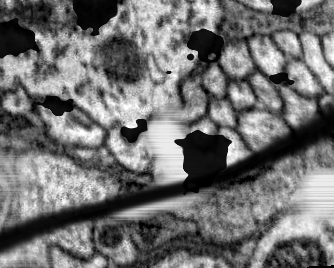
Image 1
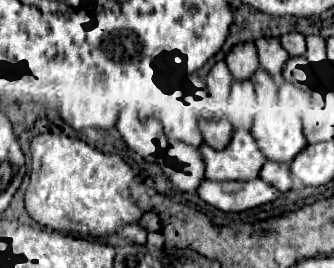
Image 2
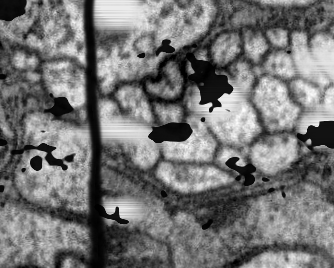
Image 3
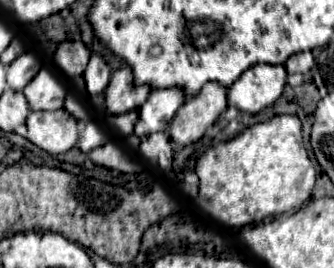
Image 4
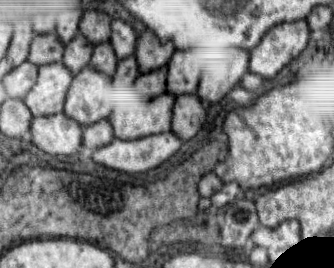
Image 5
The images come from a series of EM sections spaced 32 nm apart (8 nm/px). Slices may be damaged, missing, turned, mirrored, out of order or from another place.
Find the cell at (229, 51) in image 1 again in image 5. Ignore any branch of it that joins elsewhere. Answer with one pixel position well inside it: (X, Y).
(96, 28)

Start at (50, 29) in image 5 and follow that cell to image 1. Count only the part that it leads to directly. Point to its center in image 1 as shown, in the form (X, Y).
(290, 43)

